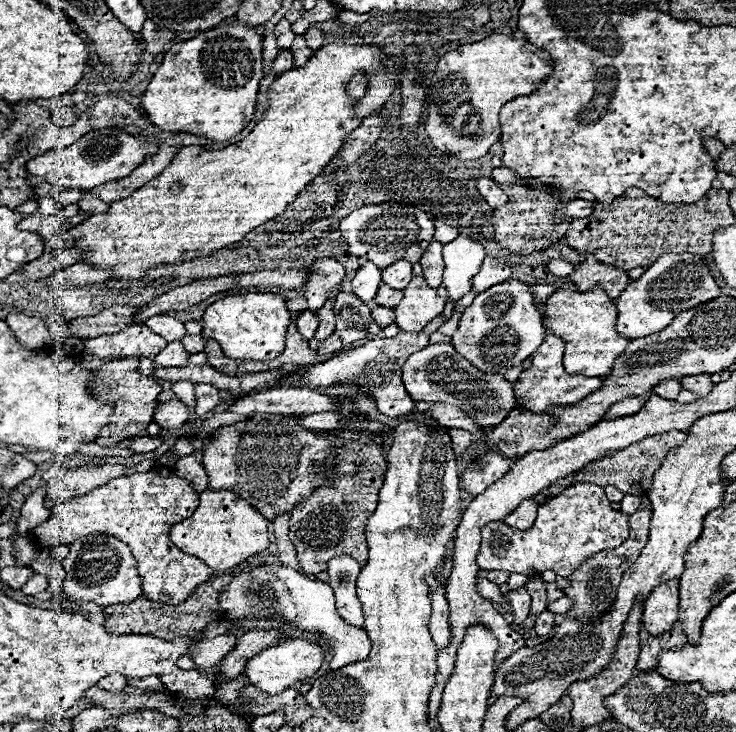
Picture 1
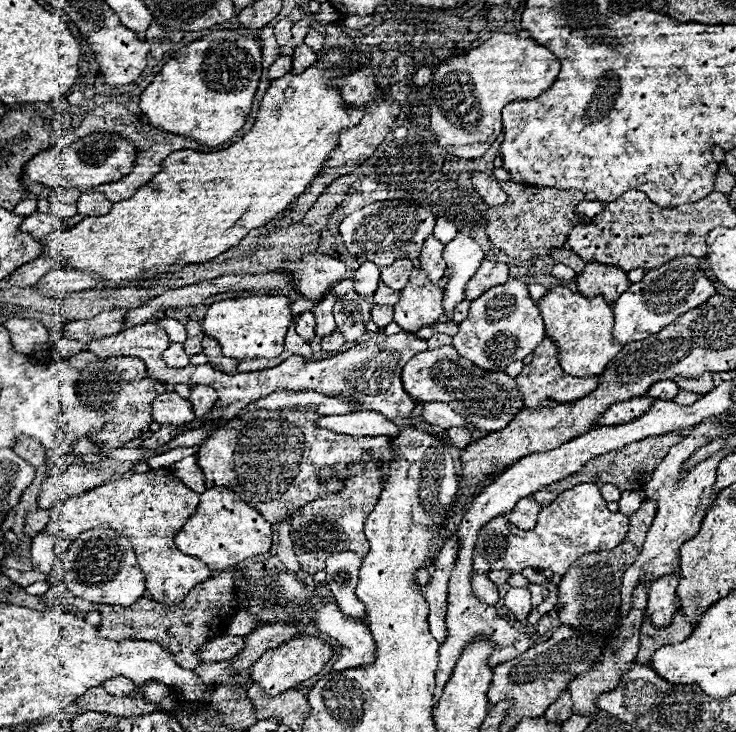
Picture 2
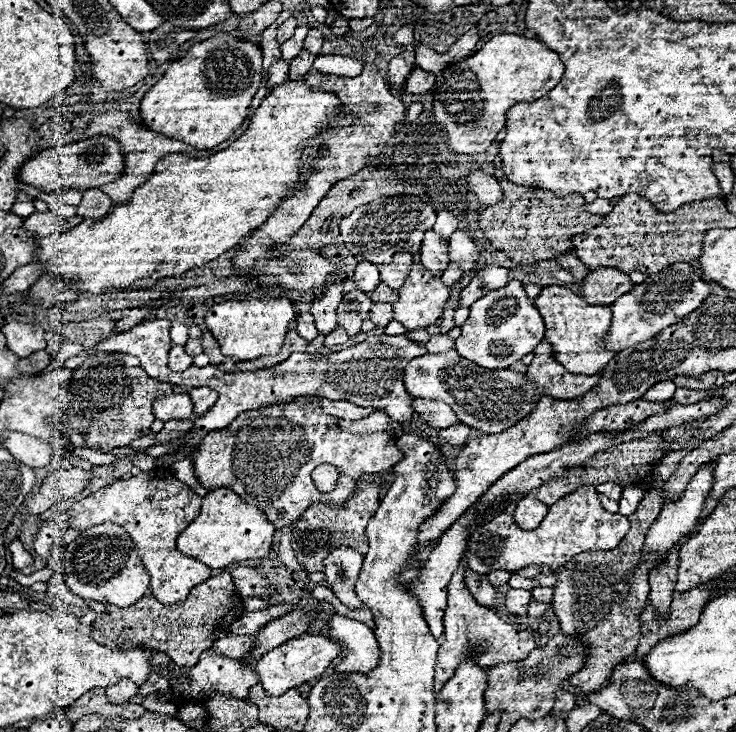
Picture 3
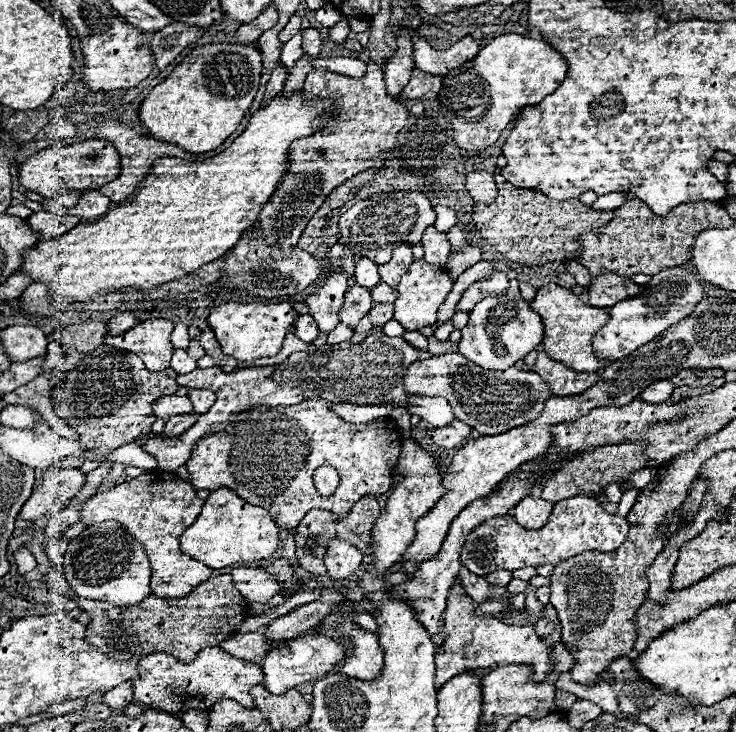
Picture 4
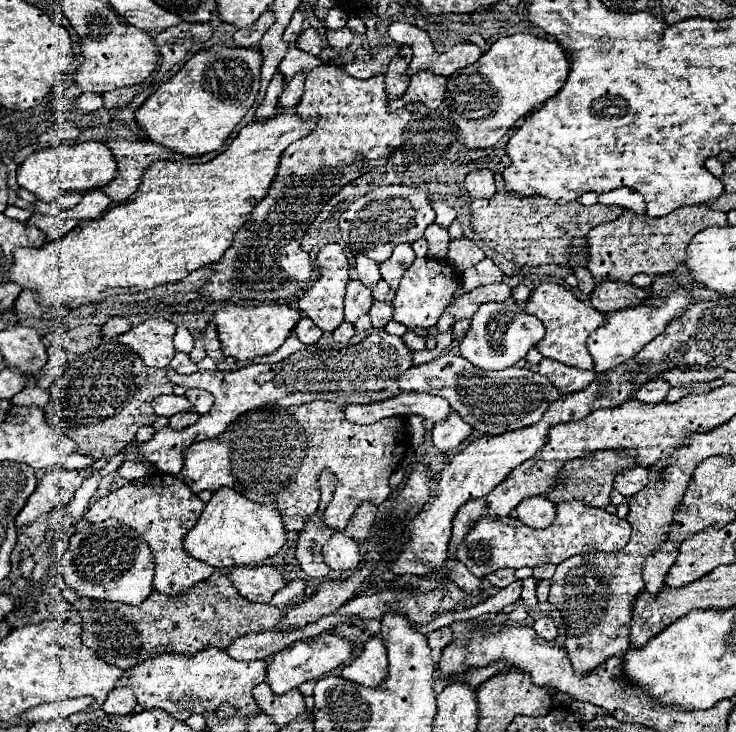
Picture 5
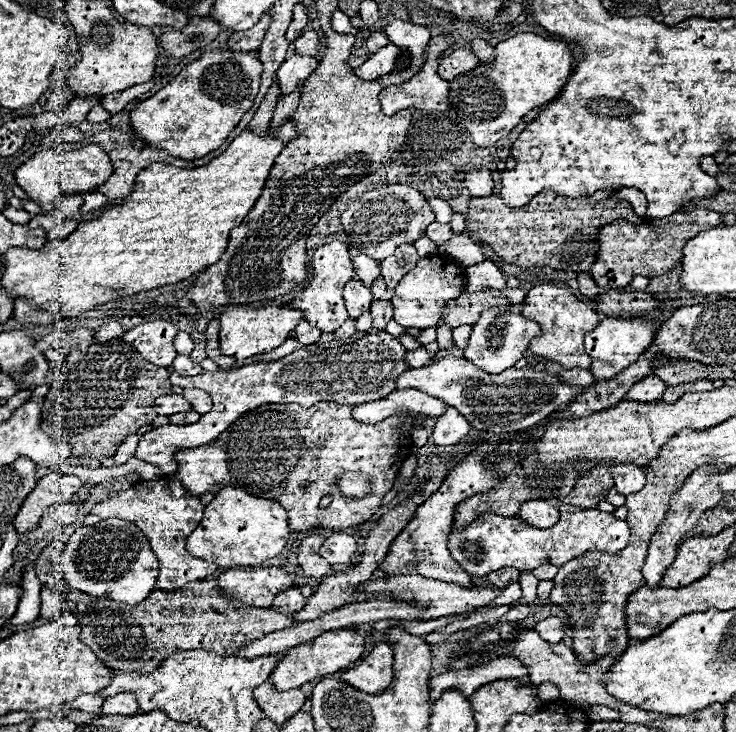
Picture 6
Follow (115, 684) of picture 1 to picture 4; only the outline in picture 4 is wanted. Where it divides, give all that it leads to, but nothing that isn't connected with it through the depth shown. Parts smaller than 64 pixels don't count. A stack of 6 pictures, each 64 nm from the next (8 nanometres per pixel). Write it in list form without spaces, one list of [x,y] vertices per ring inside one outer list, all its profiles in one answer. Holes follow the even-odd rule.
[[[124,682],[116,688],[112,688],[110,692],[104,694],[104,704],[112,710],[124,710],[132,704],[134,694],[132,694],[132,682]]]

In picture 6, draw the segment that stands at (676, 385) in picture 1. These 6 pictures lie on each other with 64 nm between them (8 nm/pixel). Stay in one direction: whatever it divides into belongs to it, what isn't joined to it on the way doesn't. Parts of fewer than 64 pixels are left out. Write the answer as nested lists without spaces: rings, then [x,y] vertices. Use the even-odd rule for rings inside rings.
[[[650,374],[628,390],[626,400],[628,402],[656,402],[664,394],[664,390],[666,390],[666,384],[660,378]]]

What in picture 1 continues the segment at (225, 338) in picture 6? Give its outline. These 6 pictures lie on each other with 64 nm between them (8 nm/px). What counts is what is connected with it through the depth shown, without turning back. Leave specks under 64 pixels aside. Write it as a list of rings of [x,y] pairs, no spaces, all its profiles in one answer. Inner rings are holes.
[[[240,294],[210,304],[202,316],[202,336],[216,340],[234,360],[274,360],[284,350],[290,312],[282,294]]]

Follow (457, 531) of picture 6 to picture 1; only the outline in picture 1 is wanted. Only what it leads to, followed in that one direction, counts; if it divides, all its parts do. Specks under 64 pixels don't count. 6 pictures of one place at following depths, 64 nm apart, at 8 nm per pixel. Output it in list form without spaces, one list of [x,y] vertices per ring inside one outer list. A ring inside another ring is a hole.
[[[584,482],[562,490],[560,496],[548,500],[538,508],[534,526],[526,532],[496,520],[482,528],[482,544],[478,550],[478,566],[482,572],[546,572],[554,570],[558,576],[570,576],[588,556],[608,548],[620,546],[628,538],[628,514],[614,512],[604,494],[604,488]]]

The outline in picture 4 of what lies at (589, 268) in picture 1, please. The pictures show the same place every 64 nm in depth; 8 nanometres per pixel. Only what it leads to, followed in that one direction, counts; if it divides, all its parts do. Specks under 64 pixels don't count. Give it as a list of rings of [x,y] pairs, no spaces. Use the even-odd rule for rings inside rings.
[[[606,272],[592,280],[588,288],[588,304],[596,308],[612,308],[612,304],[628,300],[628,296],[638,296],[640,292],[642,288],[634,284],[630,278]]]

